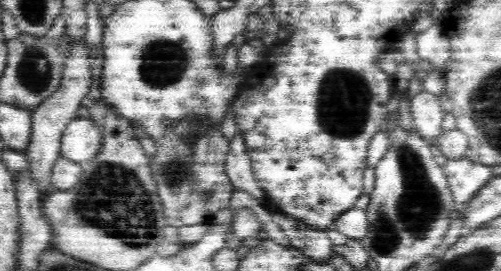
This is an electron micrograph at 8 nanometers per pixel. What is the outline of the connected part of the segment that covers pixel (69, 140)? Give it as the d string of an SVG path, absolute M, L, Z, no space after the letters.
M77 116L66 126L62 134L60 144L60 156L63 159L71 160L74 163L81 163L91 160L101 148L102 129L101 123L95 123L89 116Z

